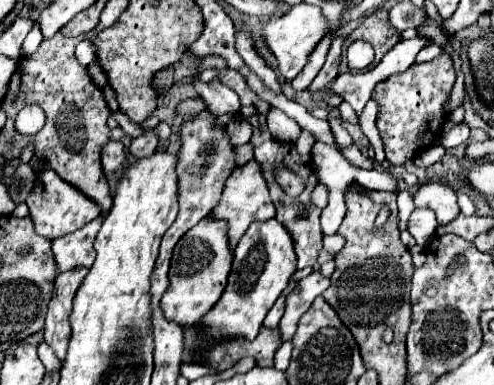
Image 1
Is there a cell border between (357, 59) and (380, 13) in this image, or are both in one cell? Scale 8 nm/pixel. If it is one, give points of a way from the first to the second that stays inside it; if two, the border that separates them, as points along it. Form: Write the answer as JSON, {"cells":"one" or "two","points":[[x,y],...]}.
{"cells":"two","points":[[349,46],[355,40],[369,42],[374,48],[373,63]]}

